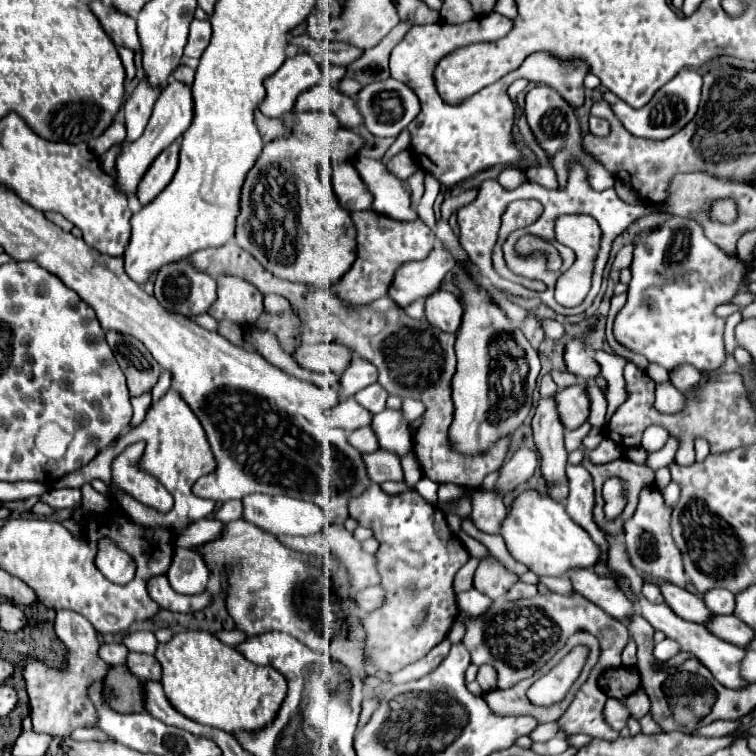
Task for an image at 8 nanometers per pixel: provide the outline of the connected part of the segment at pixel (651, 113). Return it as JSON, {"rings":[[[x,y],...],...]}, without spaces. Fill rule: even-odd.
{"rings":[[[682,69],[676,73],[676,77],[672,81],[668,81],[664,85],[664,89],[660,89],[652,101],[644,107],[644,109],[632,109],[628,105],[624,105],[624,101],[620,101],[614,93],[606,91],[604,97],[608,101],[608,105],[612,107],[614,115],[624,123],[624,127],[636,135],[636,137],[644,137],[644,139],[668,139],[674,133],[678,133],[694,115],[700,103],[700,91],[702,87],[702,77],[694,71],[694,69]]]}

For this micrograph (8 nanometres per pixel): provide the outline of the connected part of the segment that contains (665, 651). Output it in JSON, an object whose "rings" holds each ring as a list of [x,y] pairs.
{"rings":[[[664,639],[662,643],[658,643],[656,647],[654,647],[654,657],[658,659],[658,661],[666,661],[666,659],[670,659],[672,655],[676,655],[680,649],[676,647],[676,641],[672,641],[672,639]]]}

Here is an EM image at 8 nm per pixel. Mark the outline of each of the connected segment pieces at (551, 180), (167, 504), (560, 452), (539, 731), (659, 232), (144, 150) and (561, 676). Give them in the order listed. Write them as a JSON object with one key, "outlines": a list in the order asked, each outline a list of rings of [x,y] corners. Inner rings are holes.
{"outlines":[[[[544,165],[544,167],[530,167],[530,169],[526,171],[526,177],[528,177],[530,181],[540,183],[540,185],[546,187],[546,189],[558,189],[556,173],[554,173],[554,169],[552,169],[550,165]]],[[[136,443],[116,457],[116,463],[112,463],[114,485],[128,491],[140,503],[166,513],[174,507],[174,499],[156,477],[140,469],[140,458],[144,449],[145,443]]],[[[552,397],[538,401],[532,429],[536,451],[540,455],[540,473],[546,481],[546,493],[554,501],[564,503],[568,499],[564,425],[560,423]]],[[[540,723],[532,733],[530,733],[530,739],[532,741],[550,741],[558,735],[558,723]]],[[[670,217],[658,227],[638,233],[634,239],[634,259],[632,259],[632,281],[628,285],[628,301],[620,309],[614,321],[616,339],[642,353],[650,363],[658,363],[664,369],[672,369],[680,363],[690,363],[700,371],[712,371],[724,363],[724,319],[714,315],[714,309],[728,303],[736,293],[746,291],[742,281],[746,279],[748,267],[737,256],[726,255],[716,249],[706,235],[704,227],[690,217]]],[[[168,81],[166,89],[160,93],[156,105],[154,105],[154,111],[152,111],[152,117],[142,133],[142,137],[138,141],[134,141],[132,145],[128,143],[122,143],[122,155],[118,157],[116,161],[116,169],[118,169],[118,177],[116,177],[116,183],[118,183],[118,189],[124,191],[126,195],[134,193],[136,191],[136,185],[138,181],[142,179],[142,175],[146,173],[146,169],[150,167],[150,163],[166,149],[170,147],[172,143],[176,143],[184,131],[192,125],[192,119],[194,119],[194,99],[192,99],[192,85],[188,83],[182,83],[182,81]]],[[[574,647],[550,673],[532,683],[532,687],[528,689],[530,701],[538,705],[558,703],[576,681],[586,655],[588,651],[584,647]]]]}

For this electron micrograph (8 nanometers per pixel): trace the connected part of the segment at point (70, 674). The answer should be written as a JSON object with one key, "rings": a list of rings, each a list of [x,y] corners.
{"rings":[[[60,609],[56,617],[56,635],[66,645],[66,667],[56,669],[44,665],[36,657],[28,657],[22,665],[22,677],[26,683],[26,693],[30,697],[30,719],[36,733],[51,735],[71,734],[76,727],[94,727],[98,721],[96,707],[90,703],[88,685],[102,679],[108,665],[96,655],[100,643],[96,639],[96,629],[92,623],[70,609]]]}

